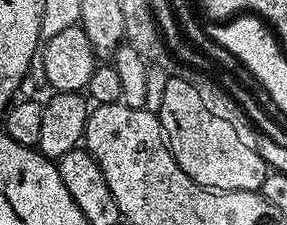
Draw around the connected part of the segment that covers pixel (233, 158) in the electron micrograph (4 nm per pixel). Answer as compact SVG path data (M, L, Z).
M169 78L167 89L163 89L159 118L169 152L175 157L179 169L191 177L191 181L213 191L260 192L267 174L263 157L259 157L251 145L246 145L233 126L223 121L223 117L214 117L187 81Z

